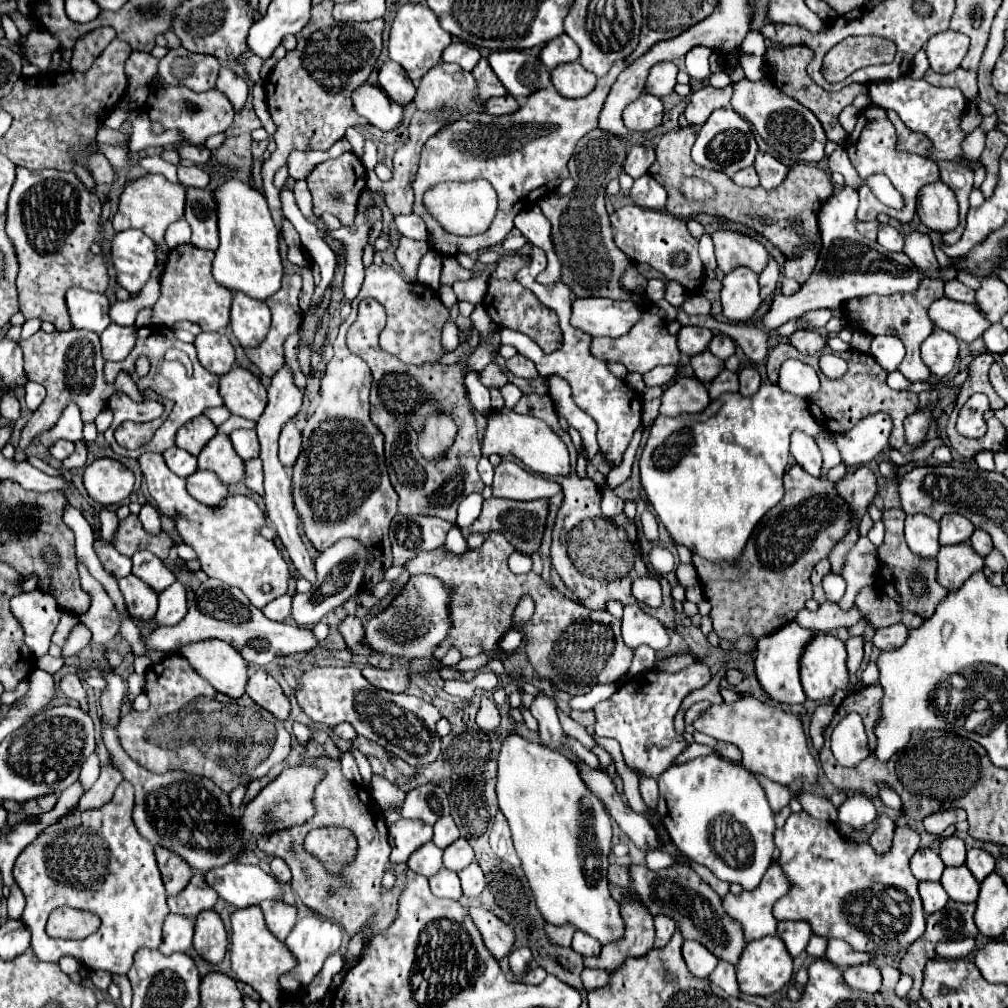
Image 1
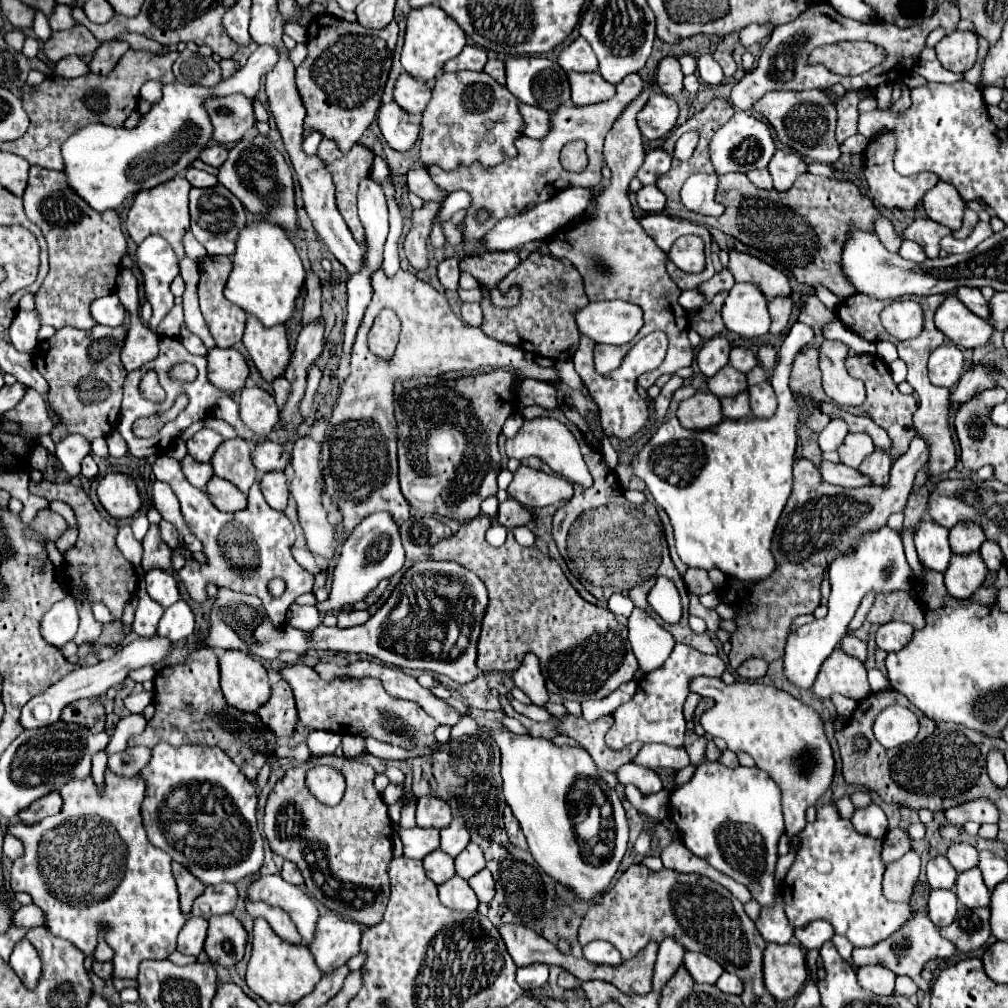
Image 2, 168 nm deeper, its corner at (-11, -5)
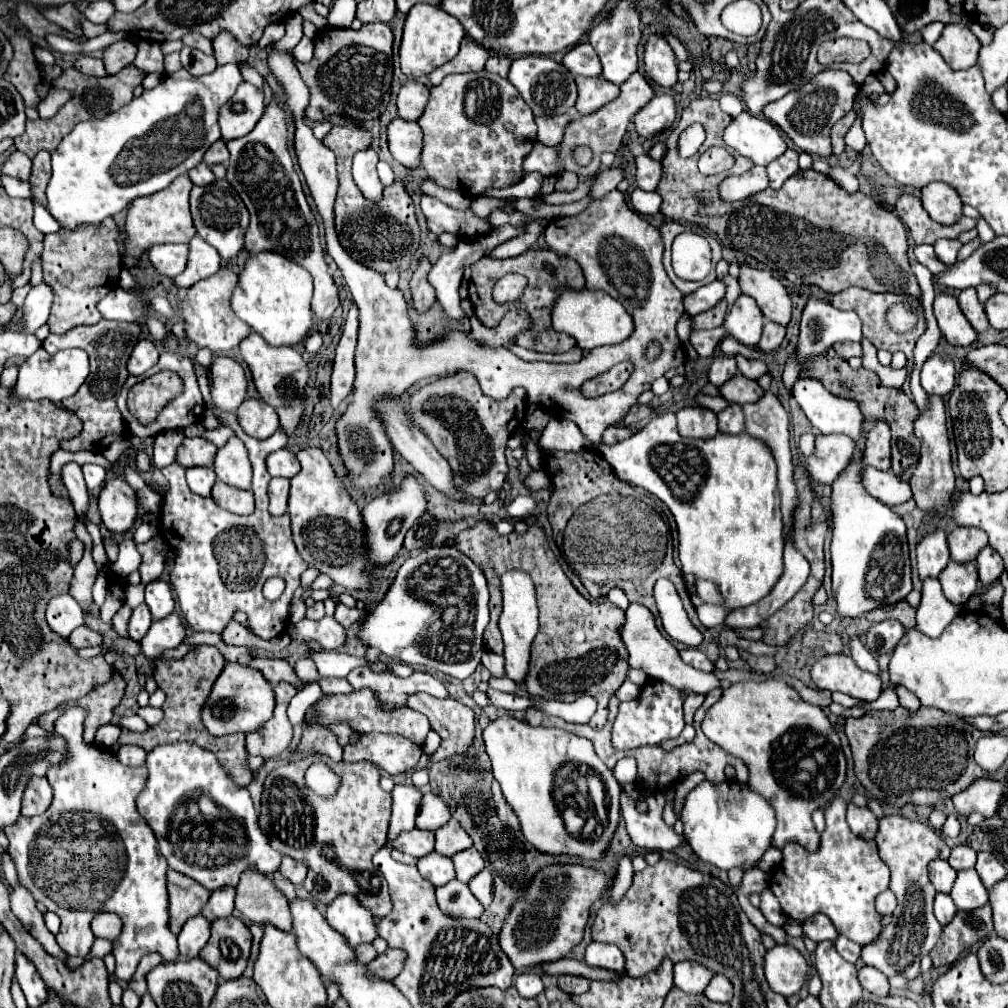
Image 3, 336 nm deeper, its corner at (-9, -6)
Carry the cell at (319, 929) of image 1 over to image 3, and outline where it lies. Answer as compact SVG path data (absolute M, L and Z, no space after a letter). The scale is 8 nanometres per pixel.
M338 895L328 903L326 921L332 929L342 933L352 947L370 943L378 937L374 915L354 895Z

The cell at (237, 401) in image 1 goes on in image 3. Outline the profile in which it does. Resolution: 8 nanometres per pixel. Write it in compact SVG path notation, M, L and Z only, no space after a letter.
M246 399L236 411L240 427L254 439L268 439L280 425L274 407L260 399Z

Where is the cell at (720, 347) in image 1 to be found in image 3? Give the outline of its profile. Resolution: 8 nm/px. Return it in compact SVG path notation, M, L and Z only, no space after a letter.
M736 355L736 361L738 361L738 371L742 375L746 375L748 379L760 379L764 373L768 373L768 367L766 367L764 361L746 359L742 355Z

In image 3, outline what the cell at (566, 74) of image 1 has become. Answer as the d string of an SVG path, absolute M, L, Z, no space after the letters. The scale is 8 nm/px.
M576 77L576 85L578 85L576 109L580 111L580 115L590 115L590 113L598 111L606 103L614 101L620 93L618 85L608 83L604 77L592 77L592 79Z

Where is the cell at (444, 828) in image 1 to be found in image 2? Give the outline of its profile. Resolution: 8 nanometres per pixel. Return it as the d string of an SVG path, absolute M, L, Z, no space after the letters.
M454 820L448 828L440 830L440 850L450 854L452 858L456 858L466 848L468 842L470 842L470 834L464 828L464 824L460 824L458 820Z

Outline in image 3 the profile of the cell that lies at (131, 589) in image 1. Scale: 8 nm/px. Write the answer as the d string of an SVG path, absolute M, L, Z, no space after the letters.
M142 603L140 607L136 607L136 609L132 611L132 617L130 617L130 621L128 621L128 637L134 639L134 641L140 641L140 639L148 633L150 625L152 625L150 611L148 611L146 603Z

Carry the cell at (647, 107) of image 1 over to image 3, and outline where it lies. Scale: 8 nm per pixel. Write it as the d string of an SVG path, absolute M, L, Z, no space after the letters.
M656 95L646 107L634 115L634 129L644 139L652 139L666 131L676 119L676 105L670 95Z

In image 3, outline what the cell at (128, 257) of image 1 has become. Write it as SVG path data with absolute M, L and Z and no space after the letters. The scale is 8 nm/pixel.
M154 245L148 251L152 265L166 277L176 277L186 269L188 245Z

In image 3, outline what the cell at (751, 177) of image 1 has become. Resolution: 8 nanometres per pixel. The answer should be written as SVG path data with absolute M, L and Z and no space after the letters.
M752 167L748 173L725 178L719 185L720 197L728 202L744 200L768 187L768 175L764 167Z

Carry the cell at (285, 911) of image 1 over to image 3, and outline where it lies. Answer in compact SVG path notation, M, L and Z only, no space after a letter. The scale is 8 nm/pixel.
M248 867L236 885L236 909L254 923L270 923L282 931L292 931L292 915L286 895L274 887L272 879L256 867Z

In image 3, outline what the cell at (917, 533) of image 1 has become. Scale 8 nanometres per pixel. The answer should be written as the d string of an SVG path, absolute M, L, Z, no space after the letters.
M942 529L926 535L918 547L918 575L920 581L928 577L938 577L938 573L948 565L950 553L948 553L948 543L946 543L946 533Z

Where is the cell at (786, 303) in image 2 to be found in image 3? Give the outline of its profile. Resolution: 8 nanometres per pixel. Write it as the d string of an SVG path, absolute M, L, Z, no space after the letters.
M766 321L766 323L764 323L764 331L762 331L762 339L760 339L760 343L756 345L756 349L758 349L758 351L764 351L764 353L776 351L776 349L780 347L782 339L784 339L784 333L786 333L784 327Z

